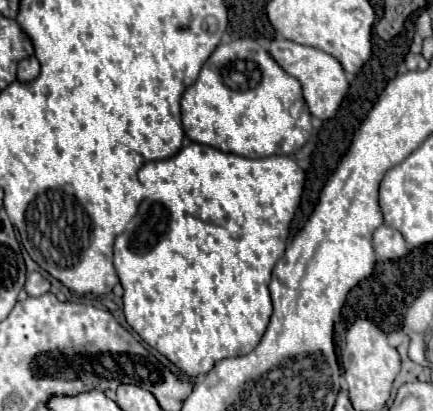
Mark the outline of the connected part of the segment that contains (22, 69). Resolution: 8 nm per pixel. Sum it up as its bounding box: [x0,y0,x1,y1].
[17,56,41,84]

